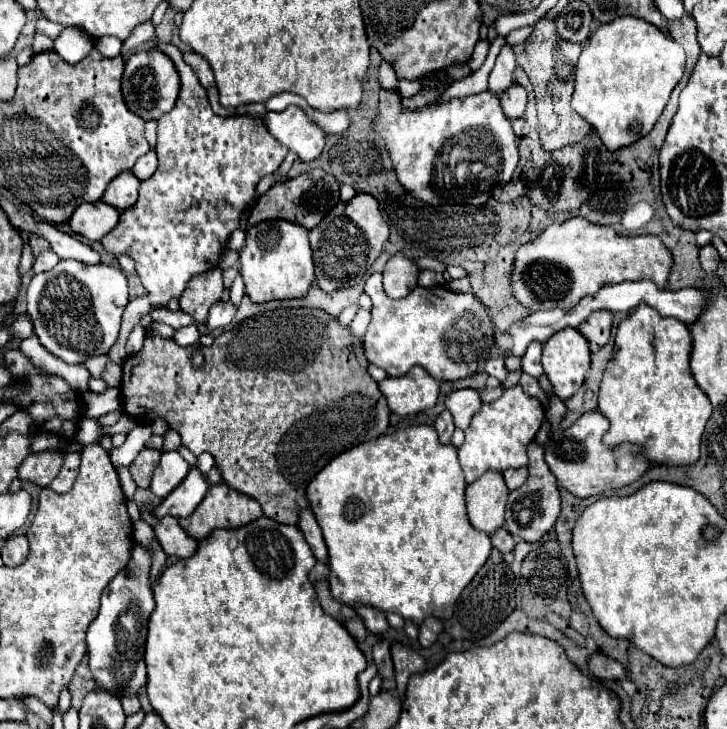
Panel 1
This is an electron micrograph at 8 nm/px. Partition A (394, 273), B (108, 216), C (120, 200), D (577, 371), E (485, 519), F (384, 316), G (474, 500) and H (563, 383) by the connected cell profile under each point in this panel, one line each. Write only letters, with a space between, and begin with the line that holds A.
A
B
C
D H
E G
F

